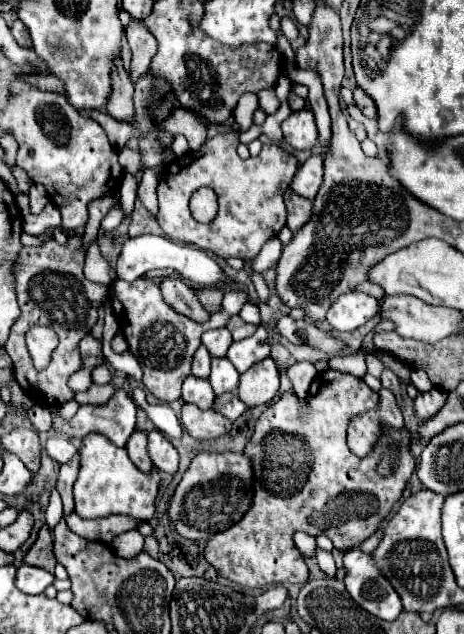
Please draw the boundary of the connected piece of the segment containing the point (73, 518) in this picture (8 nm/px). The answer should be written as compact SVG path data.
M72 511L70 515L64 515L64 521L80 537L86 537L92 541L104 541L104 543L110 543L114 539L114 535L136 529L140 523L138 519L124 517L124 515L112 515L112 517L104 517L104 519L82 519L76 511Z

